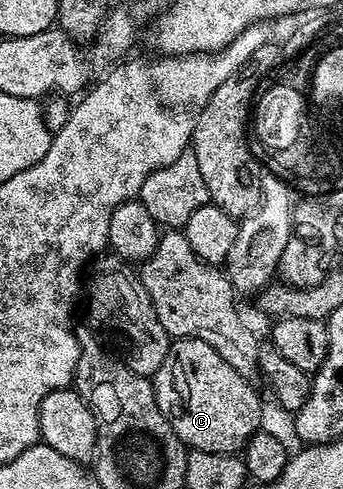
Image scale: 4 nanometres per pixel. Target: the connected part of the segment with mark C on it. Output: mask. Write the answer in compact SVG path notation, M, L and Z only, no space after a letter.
M176 338L172 341L169 352L165 356L165 364L157 368L153 375L157 408L169 420L173 432L181 439L184 446L201 452L217 452L218 454L234 454L246 451L247 442L254 434L260 433L259 421L263 418L263 406L259 403L259 394L252 383L242 378L205 340L196 338Z

